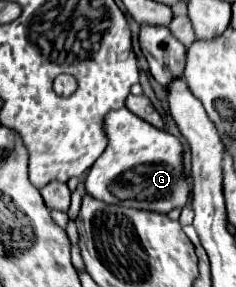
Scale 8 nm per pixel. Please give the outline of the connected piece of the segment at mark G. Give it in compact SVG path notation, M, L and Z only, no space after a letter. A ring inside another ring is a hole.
M126 107L104 117L104 133L108 135L108 147L84 179L88 195L110 205L156 213L186 205L190 189L182 171L182 143L174 135L148 125Z

